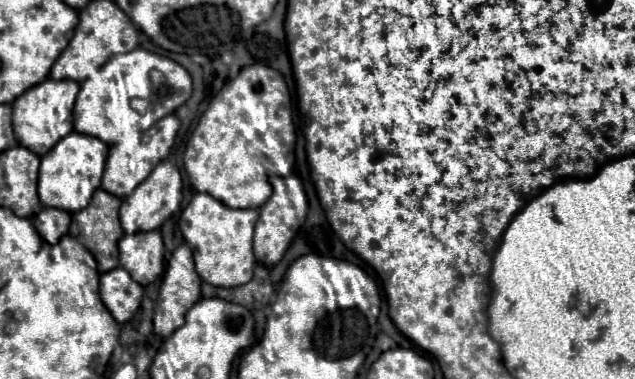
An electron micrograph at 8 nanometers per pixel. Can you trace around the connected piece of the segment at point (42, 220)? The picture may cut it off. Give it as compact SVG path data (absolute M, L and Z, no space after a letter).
M42 208L34 218L32 218L34 228L38 234L48 242L48 244L58 244L58 240L68 234L70 226L70 214L62 212L58 208Z

